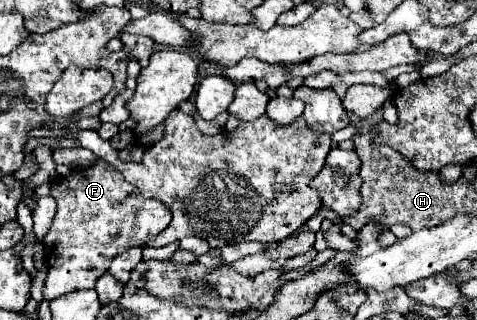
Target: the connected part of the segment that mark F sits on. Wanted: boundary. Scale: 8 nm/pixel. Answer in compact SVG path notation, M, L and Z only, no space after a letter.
M101 160L91 168L73 172L69 178L53 184L51 194L57 200L57 216L43 238L49 260L49 272L43 286L45 300L55 300L71 290L95 288L97 278L109 268L113 256L131 246L149 244L149 240L171 222L171 212L165 204L153 198L139 198L137 188L129 184L121 172Z

